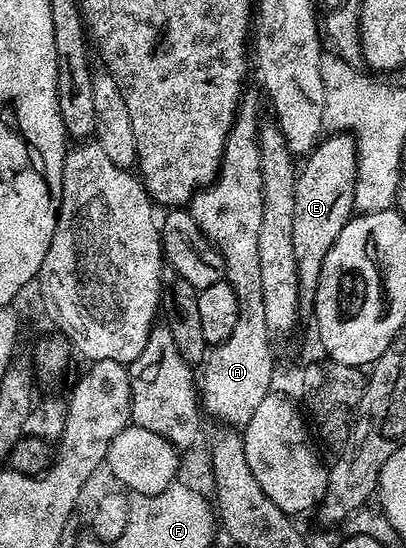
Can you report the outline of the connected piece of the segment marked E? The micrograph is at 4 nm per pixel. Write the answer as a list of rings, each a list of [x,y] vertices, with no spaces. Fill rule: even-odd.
[[[346,132],[325,135],[308,153],[303,164],[304,169],[301,167],[295,173],[293,246],[299,272],[300,299],[307,302],[313,299],[322,262],[326,262],[330,246],[334,246],[338,234],[342,234],[346,222],[354,215],[356,137]]]

